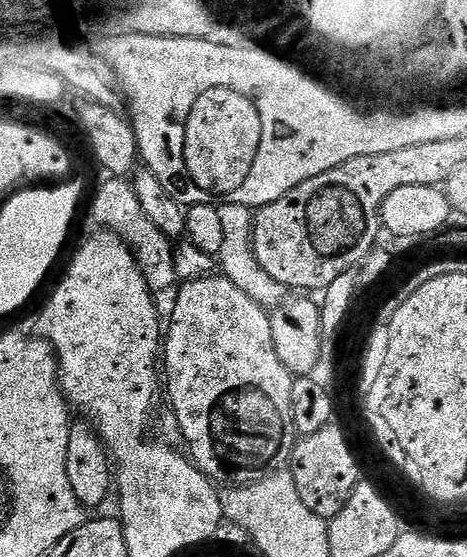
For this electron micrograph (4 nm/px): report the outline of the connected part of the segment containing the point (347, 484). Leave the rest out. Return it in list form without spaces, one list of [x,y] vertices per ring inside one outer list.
[[[339,422],[327,423],[318,433],[297,438],[292,449],[290,470],[294,477],[294,485],[298,485],[298,497],[302,497],[306,509],[324,520],[338,517],[346,501],[354,493],[354,489],[362,481],[360,463],[348,444],[348,435],[338,425]]]

